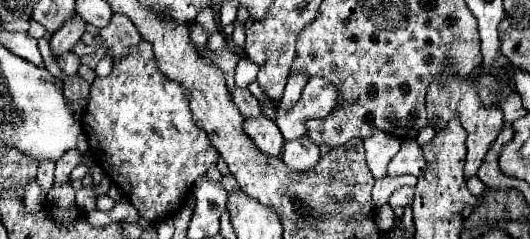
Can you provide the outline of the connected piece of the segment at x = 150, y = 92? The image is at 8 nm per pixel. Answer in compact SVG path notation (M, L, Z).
M145 39L113 65L111 75L93 81L91 99L83 113L83 129L89 137L89 155L93 161L113 179L121 195L137 207L139 215L151 223L173 217L185 205L195 179L205 175L209 165L217 163L217 151L209 143L207 133L191 117L189 95L181 85L157 71L153 49Z

